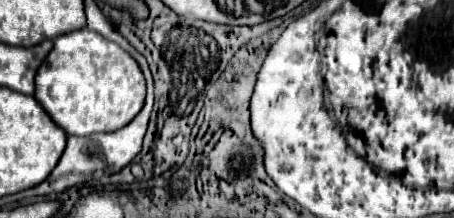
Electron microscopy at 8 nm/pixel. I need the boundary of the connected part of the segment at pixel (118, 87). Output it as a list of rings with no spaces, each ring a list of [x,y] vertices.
[[[82,28],[72,34],[64,34],[56,38],[52,52],[46,56],[46,60],[38,68],[34,96],[50,114],[50,118],[54,118],[58,126],[62,126],[62,130],[74,136],[88,136],[96,132],[114,132],[130,124],[132,118],[144,106],[146,80],[138,62],[130,54],[126,54],[126,50],[122,50],[114,42],[108,42],[100,34],[94,34],[88,28]]]

